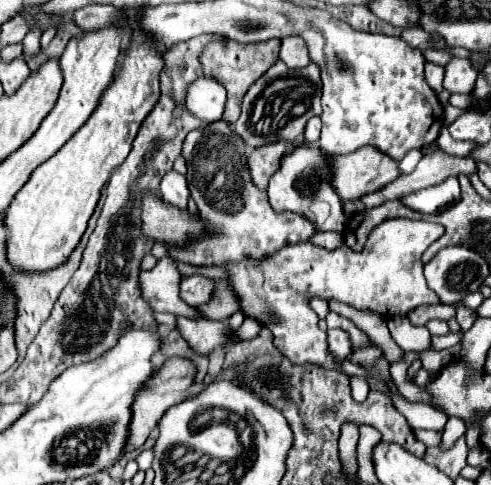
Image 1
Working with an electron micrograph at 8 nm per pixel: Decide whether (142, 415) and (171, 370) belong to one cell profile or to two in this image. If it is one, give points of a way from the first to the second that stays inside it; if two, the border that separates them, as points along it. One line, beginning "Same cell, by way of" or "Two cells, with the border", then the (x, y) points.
Same cell, by way of (154, 392)

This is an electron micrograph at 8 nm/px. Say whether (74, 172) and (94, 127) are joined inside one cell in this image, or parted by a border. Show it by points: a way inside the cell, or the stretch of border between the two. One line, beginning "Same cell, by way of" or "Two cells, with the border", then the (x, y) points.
Same cell, by way of (93, 147)

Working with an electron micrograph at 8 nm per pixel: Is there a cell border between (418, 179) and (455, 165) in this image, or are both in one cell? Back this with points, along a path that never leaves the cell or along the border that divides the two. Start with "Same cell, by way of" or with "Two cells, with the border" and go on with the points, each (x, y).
Same cell, by way of (435, 168)

